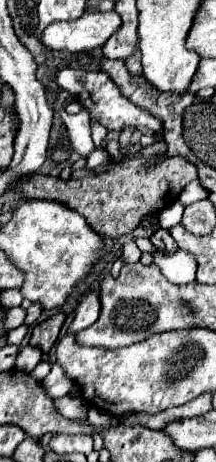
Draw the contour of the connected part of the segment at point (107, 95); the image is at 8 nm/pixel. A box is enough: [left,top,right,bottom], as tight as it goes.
[57,65,163,133]

